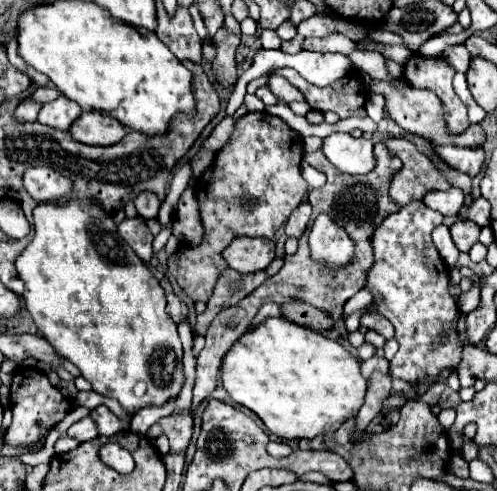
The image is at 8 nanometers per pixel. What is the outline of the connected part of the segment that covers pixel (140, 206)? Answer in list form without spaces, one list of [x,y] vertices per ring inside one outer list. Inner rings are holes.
[[[142,191],[136,199],[134,199],[134,205],[136,205],[136,211],[140,217],[144,219],[154,219],[158,215],[158,209],[160,209],[160,201],[154,193],[150,191]]]

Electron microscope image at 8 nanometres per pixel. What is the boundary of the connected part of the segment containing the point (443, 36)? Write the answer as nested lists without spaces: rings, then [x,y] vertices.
[[[466,29],[466,31],[462,31],[462,33],[448,33],[448,31],[446,31],[446,33],[440,33],[440,35],[428,39],[428,41],[422,45],[420,51],[418,51],[418,55],[422,55],[422,57],[438,57],[438,55],[442,55],[448,47],[464,43],[470,35],[472,35],[470,29]]]

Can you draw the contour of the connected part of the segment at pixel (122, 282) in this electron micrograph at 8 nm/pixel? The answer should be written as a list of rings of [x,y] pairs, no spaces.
[[[70,199],[66,205],[52,205],[52,203],[40,203],[38,207],[34,207],[34,239],[26,245],[26,249],[18,255],[18,275],[24,281],[24,303],[28,313],[32,315],[34,323],[38,325],[38,329],[42,331],[42,335],[56,347],[56,351],[64,353],[64,357],[68,357],[68,361],[72,361],[82,377],[86,381],[92,383],[92,389],[104,397],[114,397],[118,399],[118,403],[128,411],[128,413],[136,413],[142,407],[148,405],[162,405],[174,397],[178,397],[184,377],[182,377],[182,343],[178,339],[178,331],[174,321],[170,319],[170,315],[164,311],[166,309],[166,295],[164,289],[160,287],[158,279],[150,273],[150,269],[144,265],[144,261],[132,251],[132,247],[118,235],[116,223],[114,219],[104,213],[100,209],[100,205],[96,205],[96,201],[80,201],[80,199]]]

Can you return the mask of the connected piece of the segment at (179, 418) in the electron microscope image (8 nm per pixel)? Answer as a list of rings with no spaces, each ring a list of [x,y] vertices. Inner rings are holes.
[[[188,411],[172,413],[154,423],[148,435],[166,435],[170,441],[170,453],[180,453],[188,447],[192,437],[192,417]]]

